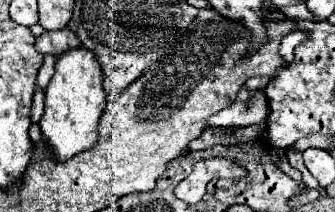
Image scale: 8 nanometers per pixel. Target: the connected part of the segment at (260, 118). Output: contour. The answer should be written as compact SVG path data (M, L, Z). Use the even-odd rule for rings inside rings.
M253 77L249 79L237 99L223 111L207 119L207 127L249 127L267 121L267 95L265 87L273 77Z

